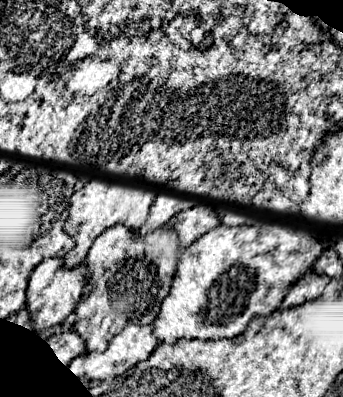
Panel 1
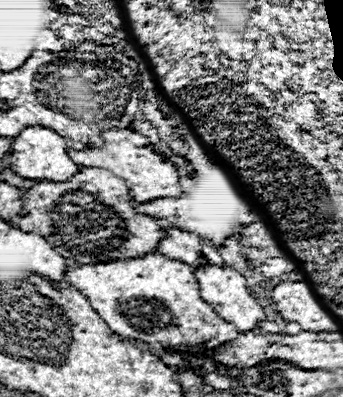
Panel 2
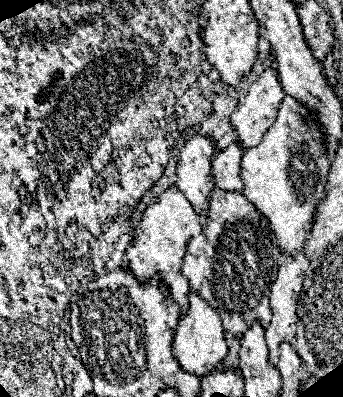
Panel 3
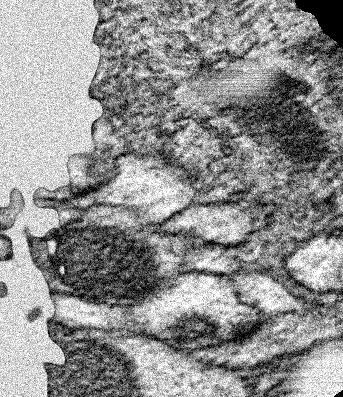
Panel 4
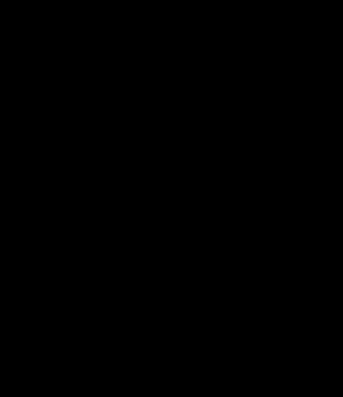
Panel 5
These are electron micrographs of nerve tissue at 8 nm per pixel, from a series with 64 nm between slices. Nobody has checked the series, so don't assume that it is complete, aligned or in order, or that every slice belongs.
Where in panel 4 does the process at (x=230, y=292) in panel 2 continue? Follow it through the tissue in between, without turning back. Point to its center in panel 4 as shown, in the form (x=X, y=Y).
(x=270, y=298)

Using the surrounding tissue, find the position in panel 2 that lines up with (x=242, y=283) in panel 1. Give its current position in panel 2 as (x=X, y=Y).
(x=157, y=316)

